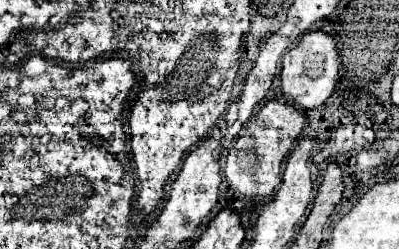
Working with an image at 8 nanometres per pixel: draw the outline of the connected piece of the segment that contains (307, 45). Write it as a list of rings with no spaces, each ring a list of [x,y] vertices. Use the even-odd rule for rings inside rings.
[[[320,29],[306,31],[298,41],[298,45],[288,49],[282,57],[282,73],[280,73],[282,95],[302,111],[316,109],[322,103],[326,103],[326,99],[332,95],[338,81],[338,71],[340,71],[340,55],[336,51],[334,39]]]

